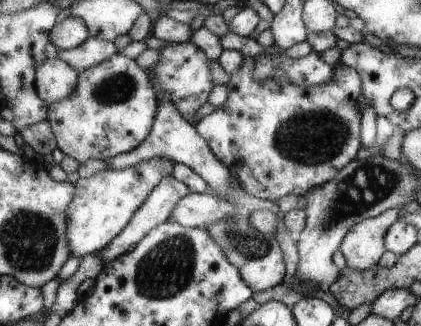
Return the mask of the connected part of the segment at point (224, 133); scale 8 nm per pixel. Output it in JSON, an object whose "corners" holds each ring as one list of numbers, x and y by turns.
{"corners":[[254,56,244,58,243,66,226,84,229,87,227,100,194,126,213,154,250,195,274,202,284,196,306,197,314,189,334,180,346,163,356,159,362,117,356,99,360,97,361,77,354,68,334,66,333,80,305,86,289,80,284,70,267,80,257,80,255,67]]}

